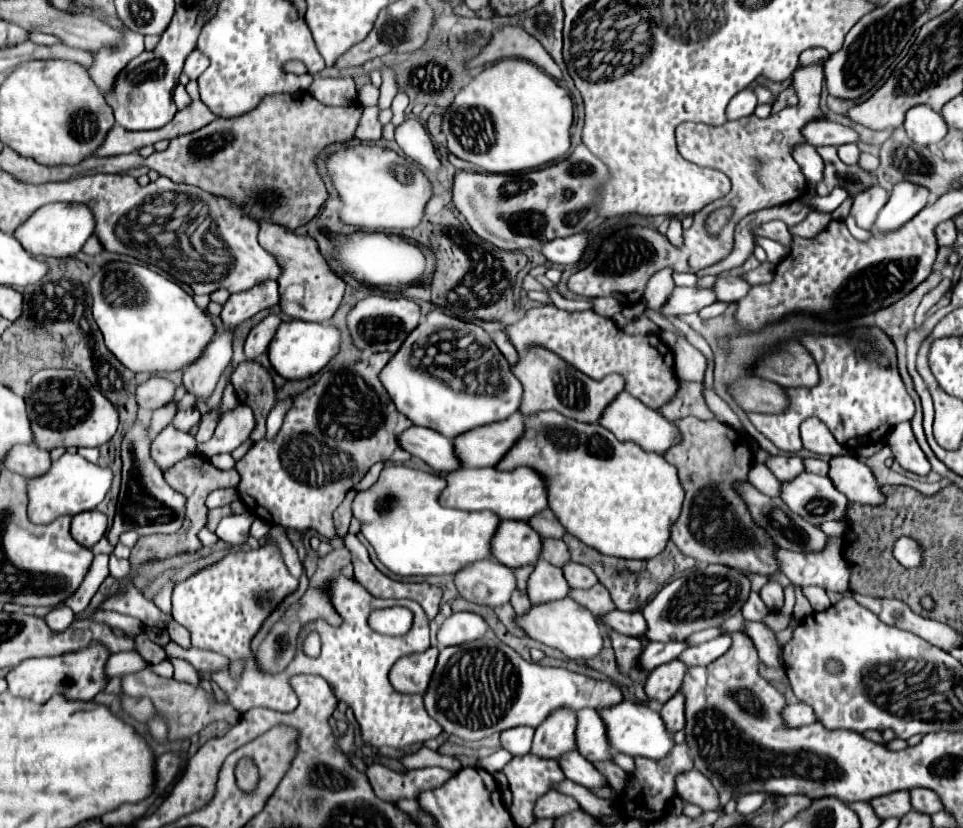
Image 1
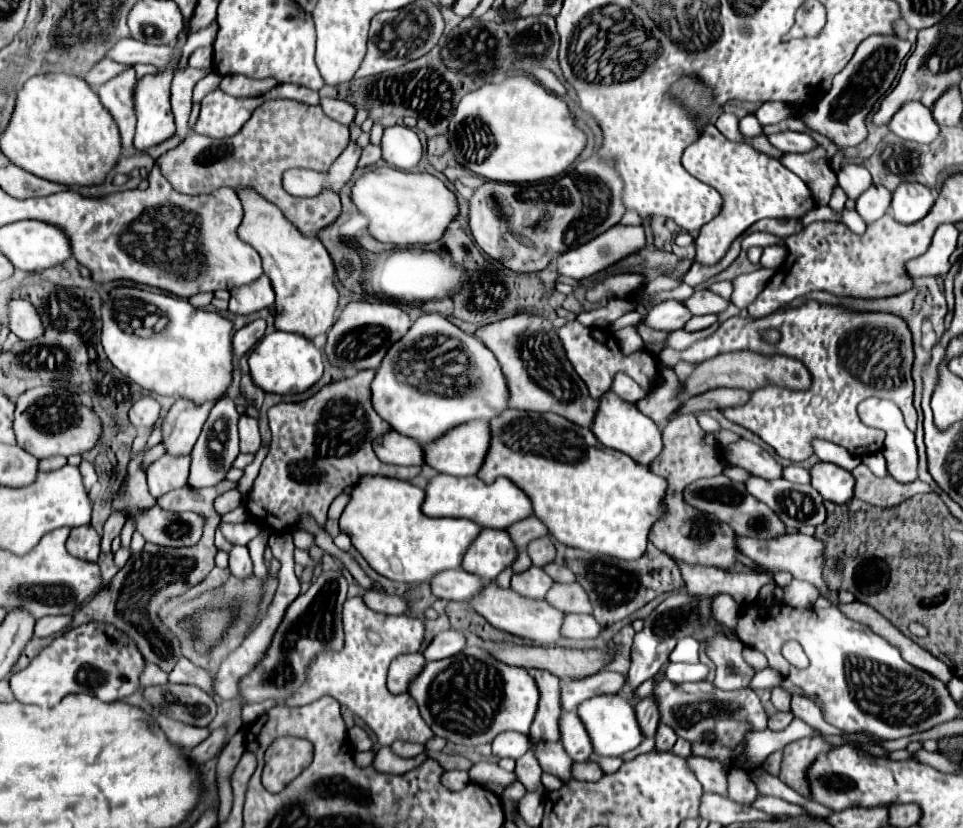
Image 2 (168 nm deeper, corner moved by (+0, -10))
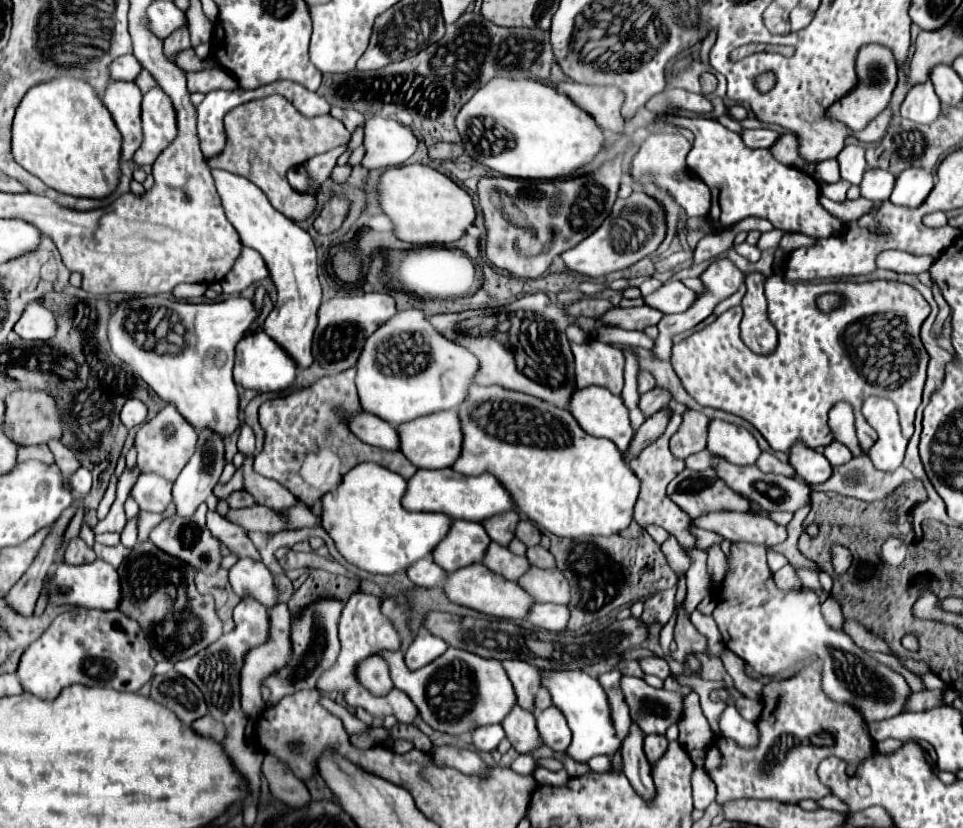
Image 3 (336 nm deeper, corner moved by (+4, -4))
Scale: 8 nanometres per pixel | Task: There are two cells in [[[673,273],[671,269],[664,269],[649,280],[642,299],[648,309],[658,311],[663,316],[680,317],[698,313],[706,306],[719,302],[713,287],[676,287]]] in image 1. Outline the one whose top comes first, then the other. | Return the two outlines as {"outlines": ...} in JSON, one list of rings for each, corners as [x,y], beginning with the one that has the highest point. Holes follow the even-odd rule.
{"outlines":[[[[664,269],[655,273],[651,280],[649,280],[642,299],[648,309],[659,312],[669,298],[671,298],[673,289],[676,288],[676,284],[672,278],[673,273],[671,269]]],[[[676,287],[671,298],[659,312],[663,316],[680,317],[684,314],[698,313],[706,306],[718,302],[718,295],[713,287]]]]}

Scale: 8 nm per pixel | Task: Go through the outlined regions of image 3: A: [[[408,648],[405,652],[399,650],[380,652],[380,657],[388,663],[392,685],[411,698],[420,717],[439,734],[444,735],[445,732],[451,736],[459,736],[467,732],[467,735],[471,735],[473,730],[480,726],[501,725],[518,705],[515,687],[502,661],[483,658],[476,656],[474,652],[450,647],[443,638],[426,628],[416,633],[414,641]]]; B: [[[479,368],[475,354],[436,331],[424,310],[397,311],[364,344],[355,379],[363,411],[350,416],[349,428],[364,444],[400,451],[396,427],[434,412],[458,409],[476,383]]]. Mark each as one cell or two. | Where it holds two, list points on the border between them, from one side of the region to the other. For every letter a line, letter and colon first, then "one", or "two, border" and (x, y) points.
A: two, border (449, 646), (444, 652), (418, 668), (406, 665), (403, 656), (404, 652)
B: two, border (363, 411), (369, 411), (395, 427)

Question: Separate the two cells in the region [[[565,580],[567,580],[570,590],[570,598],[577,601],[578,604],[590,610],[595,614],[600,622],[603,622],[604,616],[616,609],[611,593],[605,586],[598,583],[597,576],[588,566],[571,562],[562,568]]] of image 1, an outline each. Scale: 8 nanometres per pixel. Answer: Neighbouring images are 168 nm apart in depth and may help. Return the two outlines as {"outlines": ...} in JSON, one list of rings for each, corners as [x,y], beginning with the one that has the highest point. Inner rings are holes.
{"outlines":[[[[571,562],[562,568],[565,580],[567,580],[571,589],[587,589],[594,588],[598,583],[597,576],[588,566]]],[[[601,583],[595,584],[595,587],[589,588],[589,590],[572,589],[570,590],[570,598],[573,598],[578,604],[590,610],[600,622],[603,622],[606,614],[614,612],[616,609],[611,599],[611,593]]]]}

